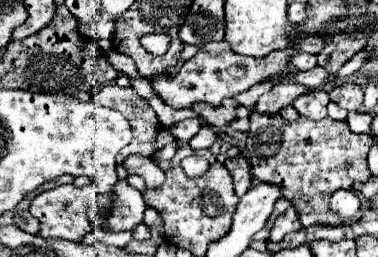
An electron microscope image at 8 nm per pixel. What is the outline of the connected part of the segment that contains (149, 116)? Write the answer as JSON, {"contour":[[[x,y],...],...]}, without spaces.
{"contour":[[[106,85],[96,94],[80,92],[75,93],[72,97],[80,99],[80,101],[96,101],[102,107],[114,109],[114,111],[122,113],[124,117],[128,117],[134,137],[130,141],[130,145],[126,145],[124,151],[120,151],[120,161],[132,153],[146,155],[146,157],[154,153],[154,137],[158,133],[160,123],[158,123],[156,113],[152,111],[152,107],[132,91],[132,86]]]}

